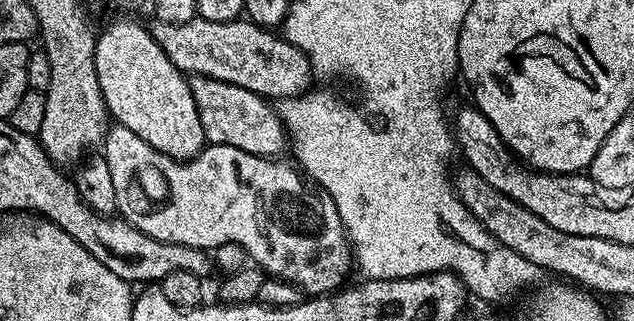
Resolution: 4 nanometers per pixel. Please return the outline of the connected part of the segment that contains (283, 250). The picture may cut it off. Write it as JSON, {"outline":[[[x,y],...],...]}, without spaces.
{"outline":[[[118,124],[108,129],[101,157],[109,164],[109,176],[113,176],[113,189],[117,191],[117,211],[123,221],[157,240],[208,252],[221,244],[241,244],[248,259],[264,274],[292,282],[307,296],[334,294],[348,281],[351,270],[353,274],[353,247],[337,204],[294,161],[286,162],[286,157],[262,158],[241,152],[241,148],[207,144],[197,157],[178,162],[153,144],[145,144],[137,132]]]}

